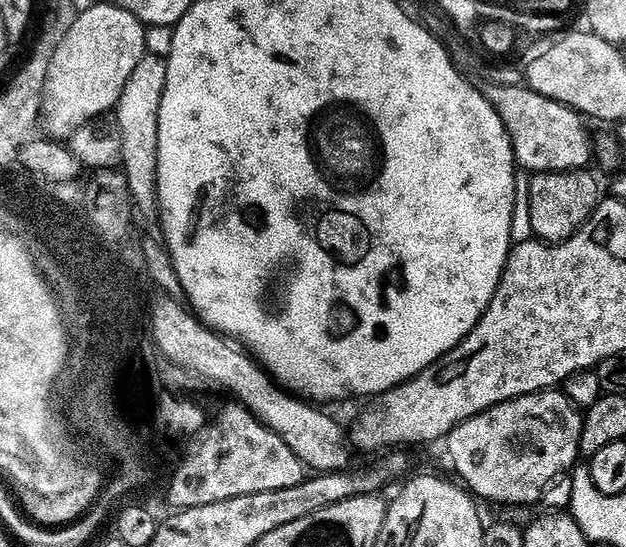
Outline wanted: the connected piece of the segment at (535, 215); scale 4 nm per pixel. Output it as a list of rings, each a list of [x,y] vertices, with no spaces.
[[[590,170],[544,171],[536,174],[527,191],[527,215],[531,218],[531,231],[536,240],[544,243],[563,243],[581,230],[601,202],[599,183]]]

